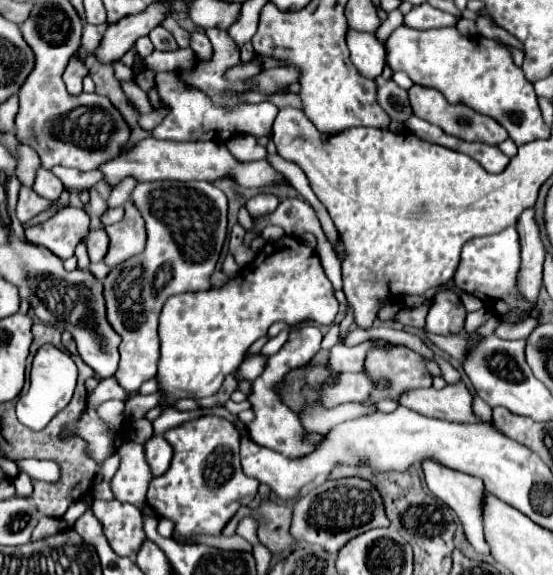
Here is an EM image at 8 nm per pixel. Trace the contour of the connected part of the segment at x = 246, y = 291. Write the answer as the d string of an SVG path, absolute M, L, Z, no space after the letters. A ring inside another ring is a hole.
M290 235L278 241L266 241L260 255L224 287L180 293L166 301L158 325L162 357L156 373L160 391L166 397L162 405L170 405L180 397L214 395L224 377L240 367L246 349L264 337L276 321L284 321L290 327L306 319L332 325L336 313L338 301L334 287L316 251ZM182 391L188 395L182 395Z

